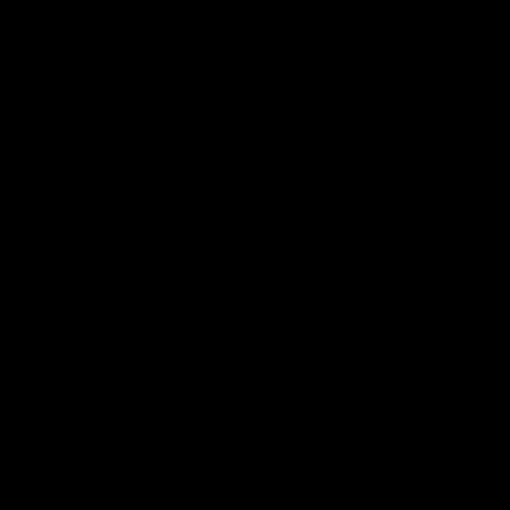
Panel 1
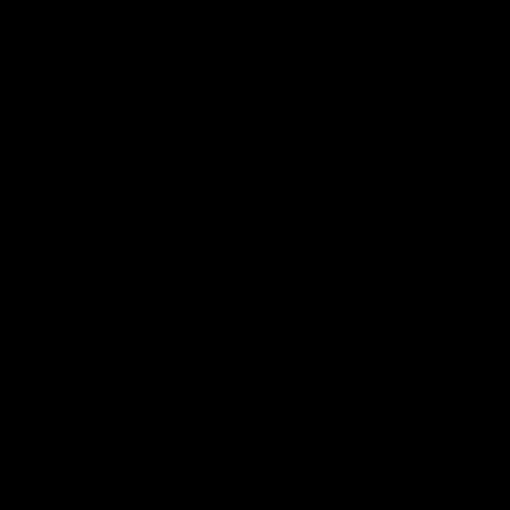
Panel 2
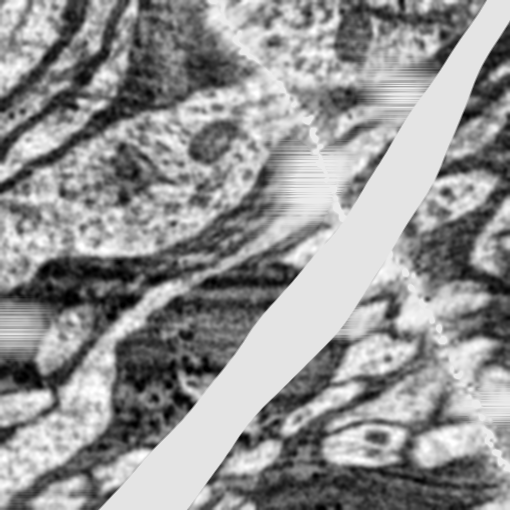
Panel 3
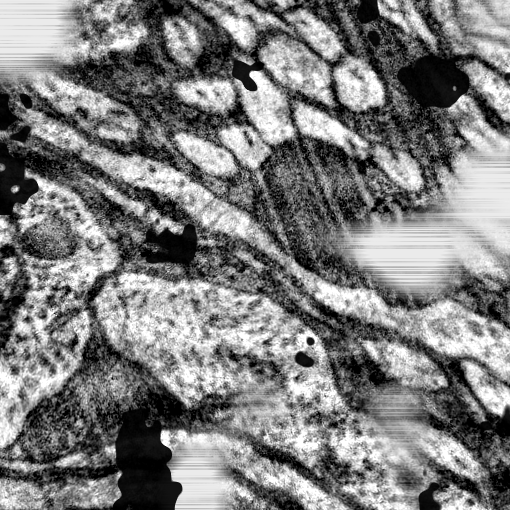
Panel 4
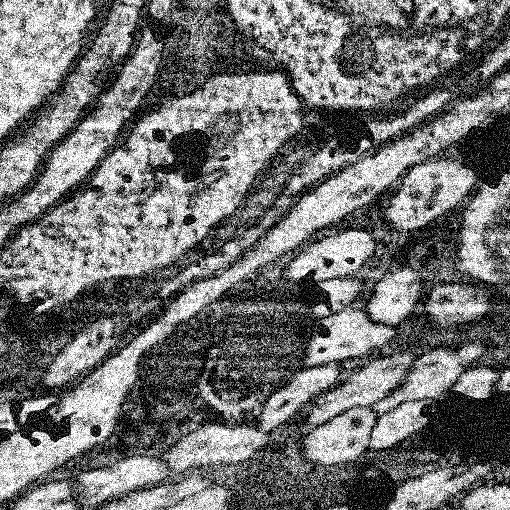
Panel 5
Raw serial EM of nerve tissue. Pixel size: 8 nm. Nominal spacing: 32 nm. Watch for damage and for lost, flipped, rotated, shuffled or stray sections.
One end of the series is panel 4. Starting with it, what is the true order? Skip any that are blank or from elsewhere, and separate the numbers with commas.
4, 3, 5

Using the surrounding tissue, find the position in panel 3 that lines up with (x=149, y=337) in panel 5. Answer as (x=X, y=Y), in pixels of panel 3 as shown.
(x=121, y=327)

